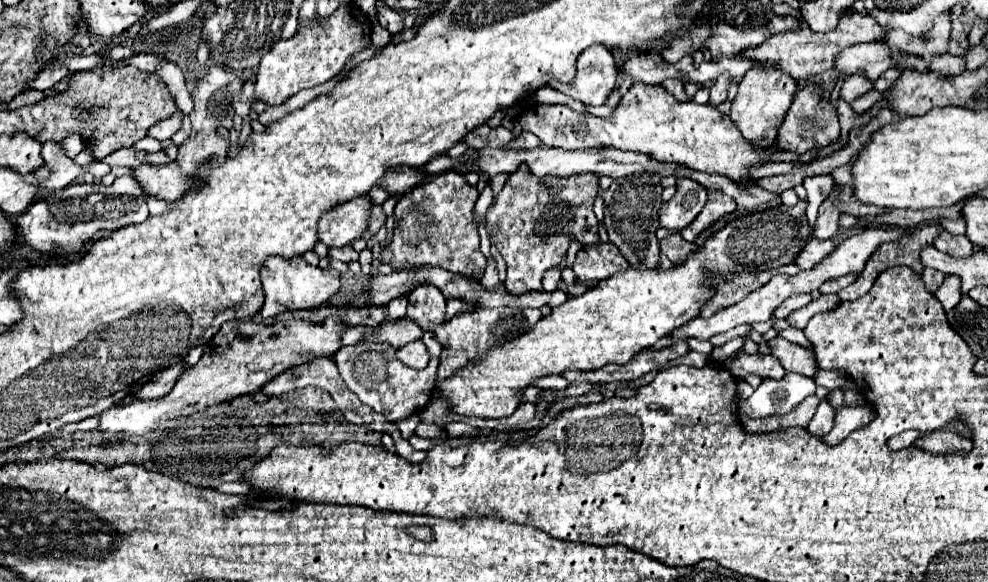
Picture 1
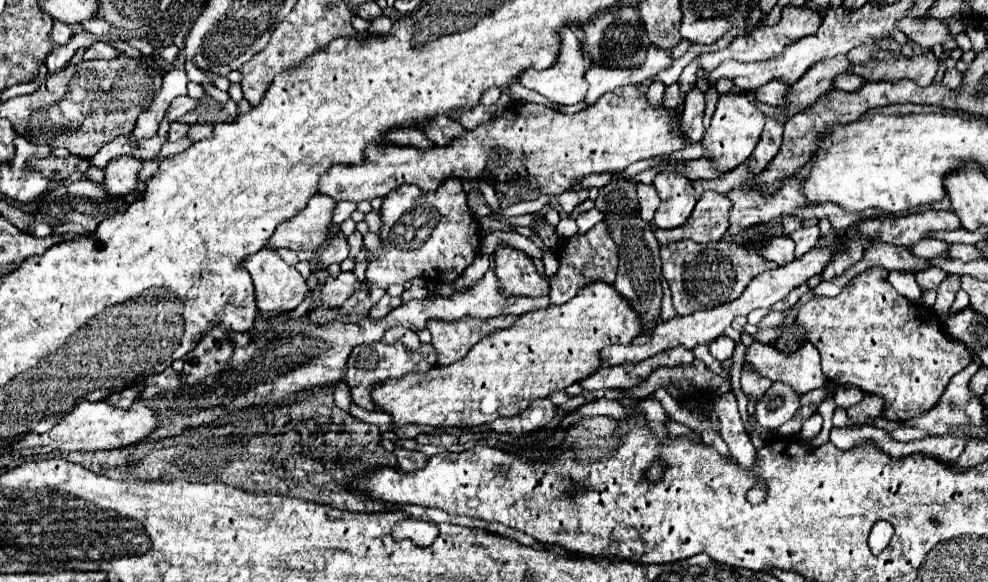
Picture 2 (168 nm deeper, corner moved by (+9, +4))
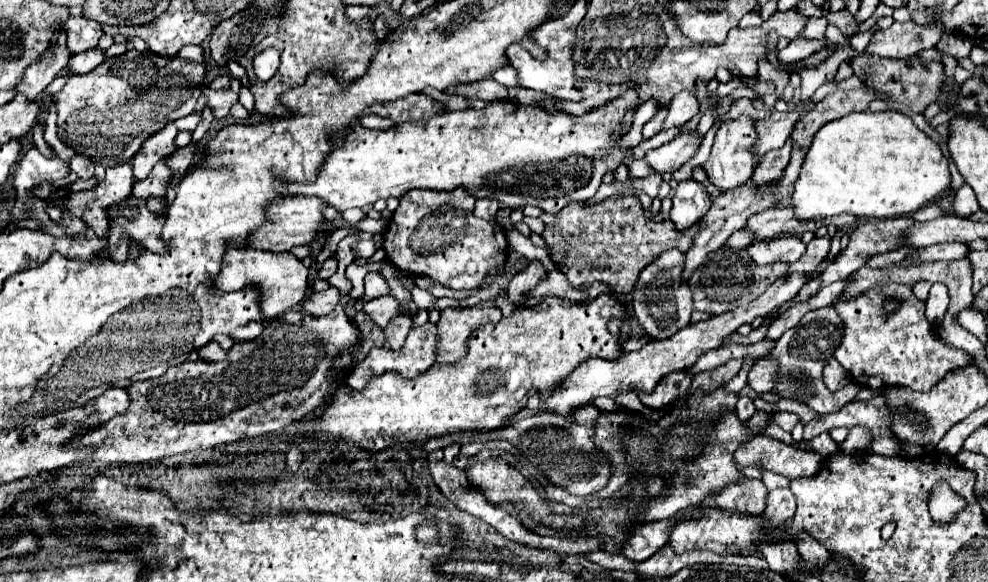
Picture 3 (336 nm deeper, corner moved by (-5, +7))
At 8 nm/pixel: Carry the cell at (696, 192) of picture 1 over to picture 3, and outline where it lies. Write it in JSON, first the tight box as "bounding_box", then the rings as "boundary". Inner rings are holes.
{"bounding_box":[671,179,711,229],"boundary":[[[685,179],[677,183],[675,195],[673,195],[673,207],[671,207],[671,221],[677,229],[689,229],[693,223],[707,213],[711,207],[709,193],[701,183],[695,179]]]}

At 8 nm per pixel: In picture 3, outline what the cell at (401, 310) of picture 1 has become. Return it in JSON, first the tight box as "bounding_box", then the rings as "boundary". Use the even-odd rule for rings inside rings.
{"bounding_box":[363,297,399,329],"boundary":[[[377,297],[369,303],[365,303],[363,311],[381,327],[385,329],[395,315],[399,315],[399,301],[395,297]]]}

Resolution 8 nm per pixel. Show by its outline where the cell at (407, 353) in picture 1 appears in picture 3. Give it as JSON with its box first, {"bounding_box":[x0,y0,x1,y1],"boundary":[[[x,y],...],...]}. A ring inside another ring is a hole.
{"bounding_box":[385,315,413,351],"boundary":[[[403,315],[403,317],[395,317],[395,319],[389,323],[389,327],[385,329],[387,347],[393,349],[393,351],[401,349],[411,327],[413,327],[413,319],[411,319],[411,317],[405,317],[405,315]]]}

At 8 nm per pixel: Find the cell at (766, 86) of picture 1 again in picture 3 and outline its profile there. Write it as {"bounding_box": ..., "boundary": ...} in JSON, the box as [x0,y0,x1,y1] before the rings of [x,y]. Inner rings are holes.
{"bounding_box":[703,113,757,193],"boundary":[[[743,113],[739,119],[731,119],[731,121],[721,123],[721,127],[719,127],[719,131],[715,135],[711,155],[703,165],[703,169],[709,175],[711,183],[721,193],[725,193],[729,189],[735,189],[739,185],[745,185],[751,179],[753,167],[755,167],[755,141],[757,141],[755,119],[751,119],[749,115]]]}

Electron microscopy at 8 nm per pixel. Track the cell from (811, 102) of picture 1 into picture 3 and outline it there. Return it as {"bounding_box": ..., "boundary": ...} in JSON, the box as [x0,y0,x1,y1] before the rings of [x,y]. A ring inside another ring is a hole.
{"bounding_box":[753,139,791,187],"boundary":[[[791,139],[785,141],[785,145],[777,151],[777,157],[773,157],[773,151],[767,151],[763,155],[763,161],[755,167],[753,171],[753,185],[759,187],[759,185],[767,185],[767,183],[773,183],[781,177],[783,169],[787,167],[791,159]]]}

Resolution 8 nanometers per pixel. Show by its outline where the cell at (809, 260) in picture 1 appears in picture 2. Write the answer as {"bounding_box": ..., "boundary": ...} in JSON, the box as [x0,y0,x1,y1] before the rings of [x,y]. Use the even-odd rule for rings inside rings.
{"bounding_box":[757,236,795,266],"boundary":[[[789,236],[771,238],[771,240],[767,240],[765,244],[761,244],[757,248],[759,256],[763,256],[765,260],[773,260],[779,266],[785,266],[785,264],[789,264],[789,262],[795,260],[793,250],[795,250],[795,242]]]}

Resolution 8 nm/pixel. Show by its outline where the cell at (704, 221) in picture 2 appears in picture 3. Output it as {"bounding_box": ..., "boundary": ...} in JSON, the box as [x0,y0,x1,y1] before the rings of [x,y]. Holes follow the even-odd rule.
{"bounding_box":[541,195,699,293],"boundary":[[[615,195],[595,205],[567,203],[541,237],[551,249],[553,263],[567,275],[573,287],[587,287],[601,281],[611,285],[613,293],[631,293],[641,269],[661,251],[677,247],[685,253],[691,247],[695,229],[699,229],[699,223],[689,227],[689,231],[679,231],[669,219],[661,223],[645,219],[637,195]]]}

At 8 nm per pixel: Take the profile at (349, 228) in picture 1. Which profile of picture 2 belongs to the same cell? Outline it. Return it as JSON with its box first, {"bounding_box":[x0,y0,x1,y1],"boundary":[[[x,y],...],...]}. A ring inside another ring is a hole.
{"bounding_box":[265,194,333,250],"boundary":[[[315,194],[307,206],[293,218],[279,224],[275,234],[267,240],[265,248],[279,250],[321,250],[327,244],[329,230],[331,230],[331,214],[333,214],[333,200],[329,196]]]}

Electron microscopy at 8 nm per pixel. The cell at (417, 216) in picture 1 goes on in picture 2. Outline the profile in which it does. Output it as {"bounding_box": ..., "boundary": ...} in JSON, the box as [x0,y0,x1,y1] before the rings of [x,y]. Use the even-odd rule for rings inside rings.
{"bounding_box":[367,180,481,288],"boundary":[[[447,180],[439,190],[415,198],[415,204],[413,208],[411,186],[401,186],[383,200],[383,228],[379,232],[383,248],[367,268],[367,282],[373,286],[387,288],[391,284],[405,284],[411,278],[451,284],[473,264],[481,248],[481,228],[469,212],[461,180]]]}

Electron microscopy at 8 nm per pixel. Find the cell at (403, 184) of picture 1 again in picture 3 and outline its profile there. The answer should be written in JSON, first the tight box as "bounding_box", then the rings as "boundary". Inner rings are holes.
{"bounding_box":[287,89,641,213],"boundary":[[[627,89],[627,93],[623,93],[621,97],[615,99],[615,107],[609,105],[605,109],[605,123],[583,123],[581,117],[575,117],[575,115],[569,115],[565,111],[555,111],[555,113],[547,113],[545,109],[541,107],[527,107],[527,105],[521,105],[517,101],[495,101],[493,105],[487,105],[483,109],[463,109],[463,111],[443,111],[439,113],[437,117],[433,117],[431,121],[407,121],[407,123],[401,123],[401,125],[395,125],[391,129],[385,129],[385,131],[373,131],[373,129],[365,129],[361,125],[355,125],[349,129],[347,133],[347,139],[341,147],[333,149],[333,153],[325,159],[319,175],[317,175],[317,181],[311,183],[311,185],[289,185],[287,191],[291,195],[315,195],[315,197],[321,197],[323,201],[327,201],[329,205],[333,205],[337,211],[345,211],[345,209],[351,209],[351,207],[365,207],[365,205],[373,205],[377,199],[387,199],[387,197],[403,197],[409,189],[437,189],[437,191],[451,191],[459,185],[463,185],[465,189],[471,191],[471,195],[475,195],[477,199],[479,197],[489,197],[489,199],[497,199],[499,203],[503,203],[505,207],[509,209],[521,209],[525,205],[535,205],[547,213],[557,213],[559,209],[563,209],[567,203],[571,201],[585,201],[589,197],[595,195],[597,187],[601,185],[601,179],[605,173],[609,171],[615,171],[621,163],[629,165],[633,161],[633,151],[631,149],[619,149],[619,147],[613,147],[617,141],[621,141],[621,137],[615,137],[615,131],[619,129],[619,125],[623,123],[623,117],[627,113],[633,113],[637,107],[641,105],[639,97],[637,97],[637,89]]]}

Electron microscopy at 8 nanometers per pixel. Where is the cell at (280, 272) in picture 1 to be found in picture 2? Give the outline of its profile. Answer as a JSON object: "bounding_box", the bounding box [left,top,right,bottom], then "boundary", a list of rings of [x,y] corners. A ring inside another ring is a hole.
{"bounding_box":[243,248,309,318],"boundary":[[[267,248],[245,258],[243,268],[253,278],[255,294],[257,294],[257,308],[259,308],[261,318],[273,318],[273,316],[281,316],[281,314],[295,310],[309,292],[309,286],[303,280],[303,276],[293,266],[289,266],[285,260],[281,260],[277,252],[267,252]]]}

